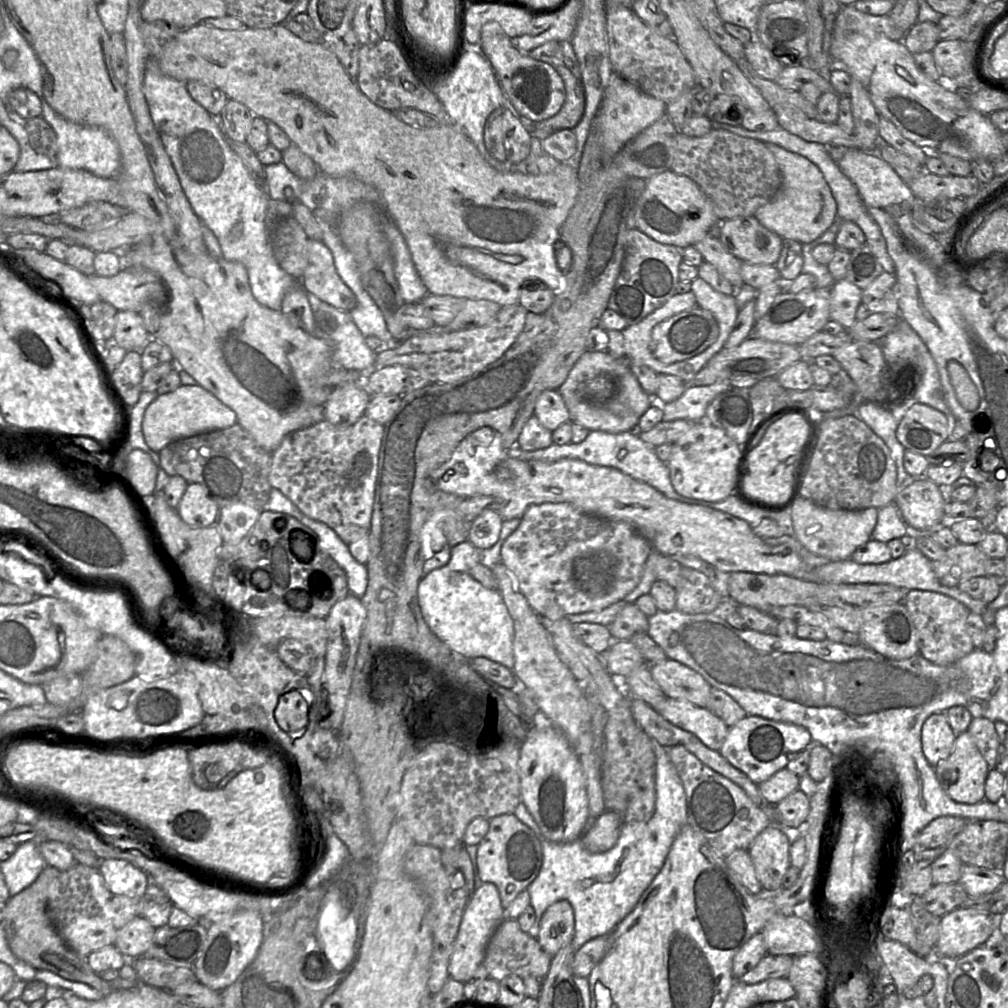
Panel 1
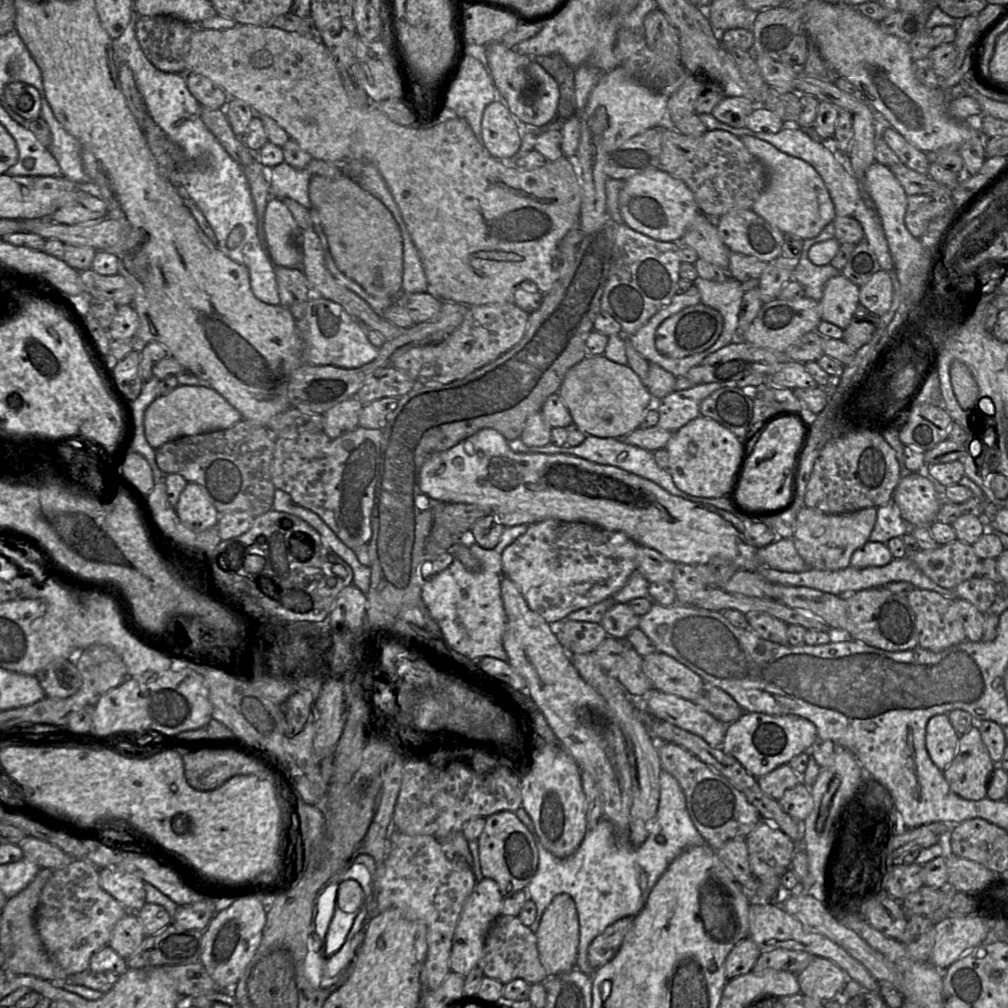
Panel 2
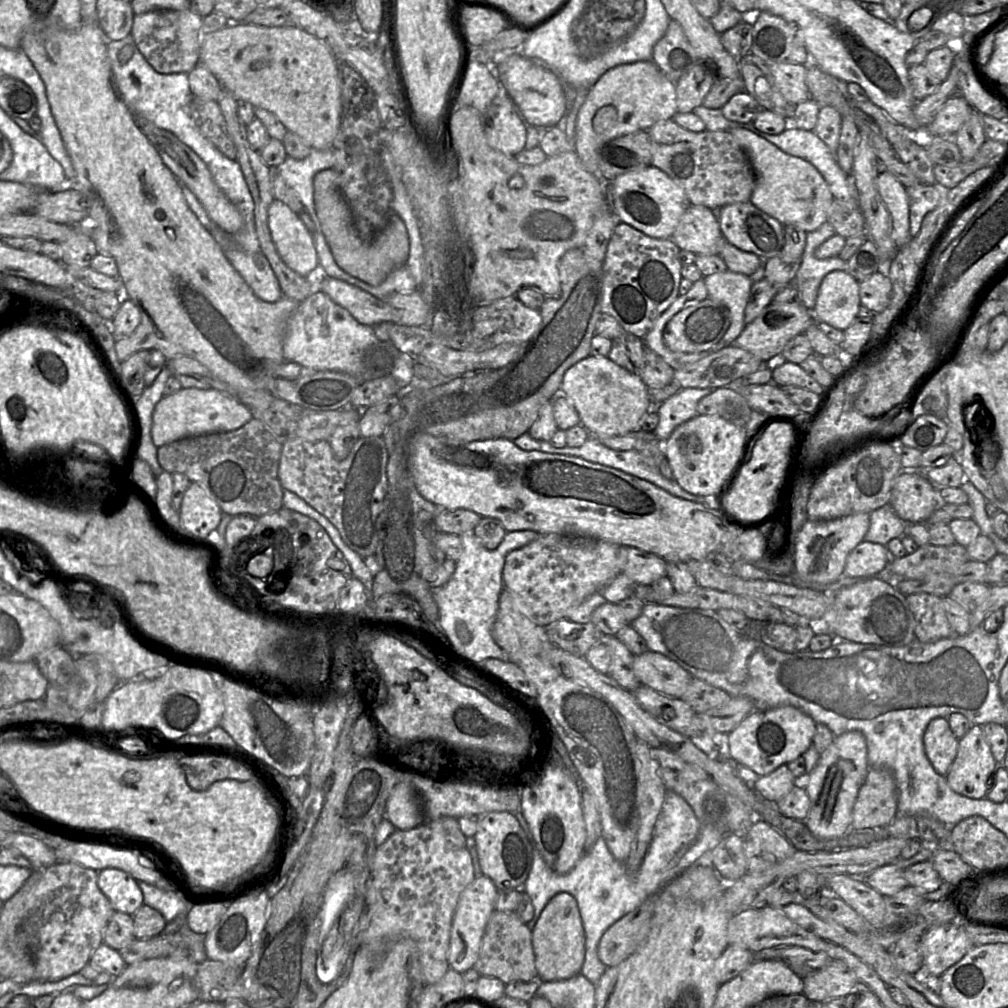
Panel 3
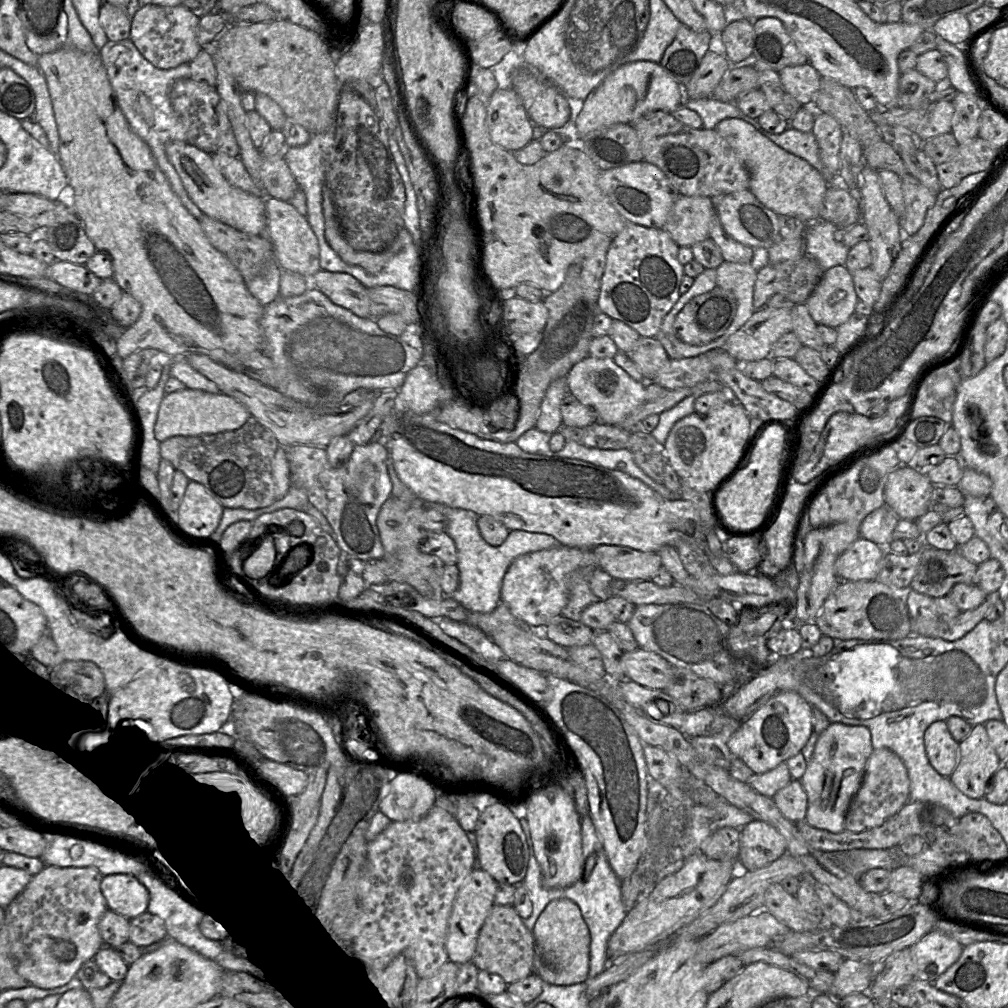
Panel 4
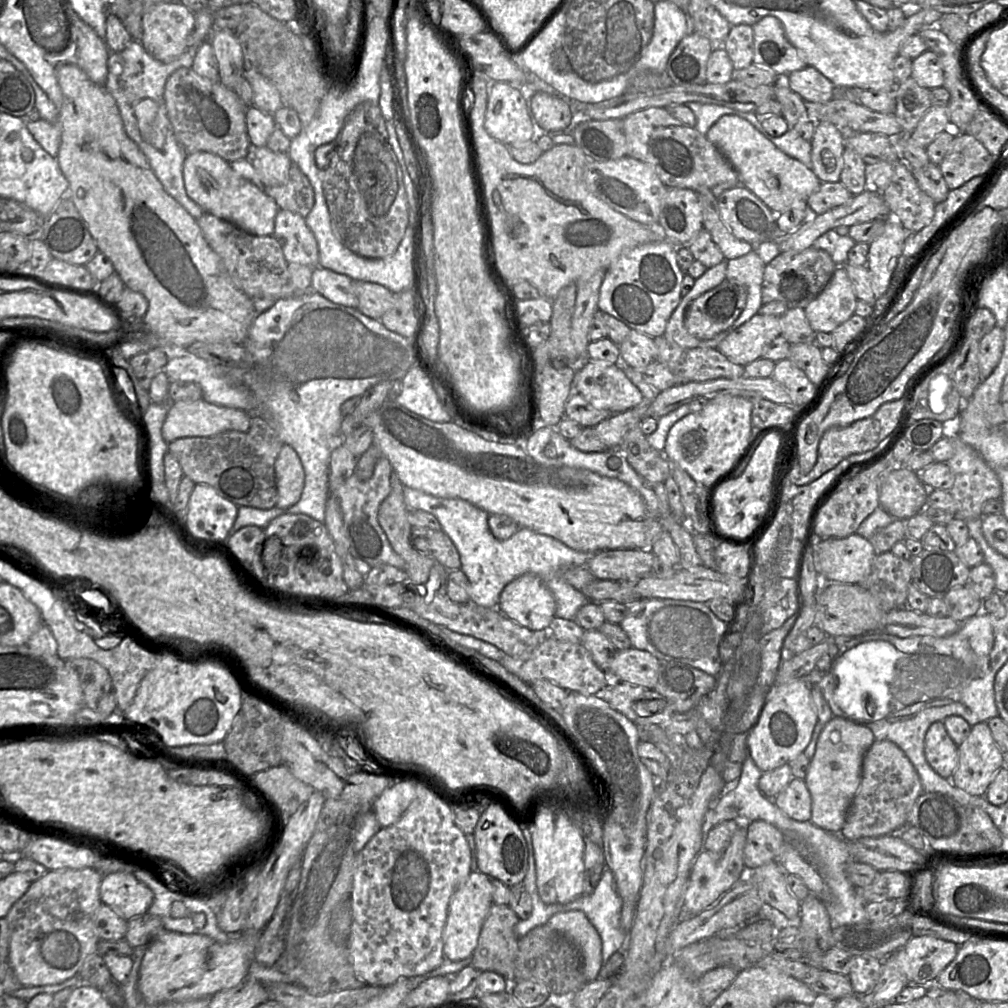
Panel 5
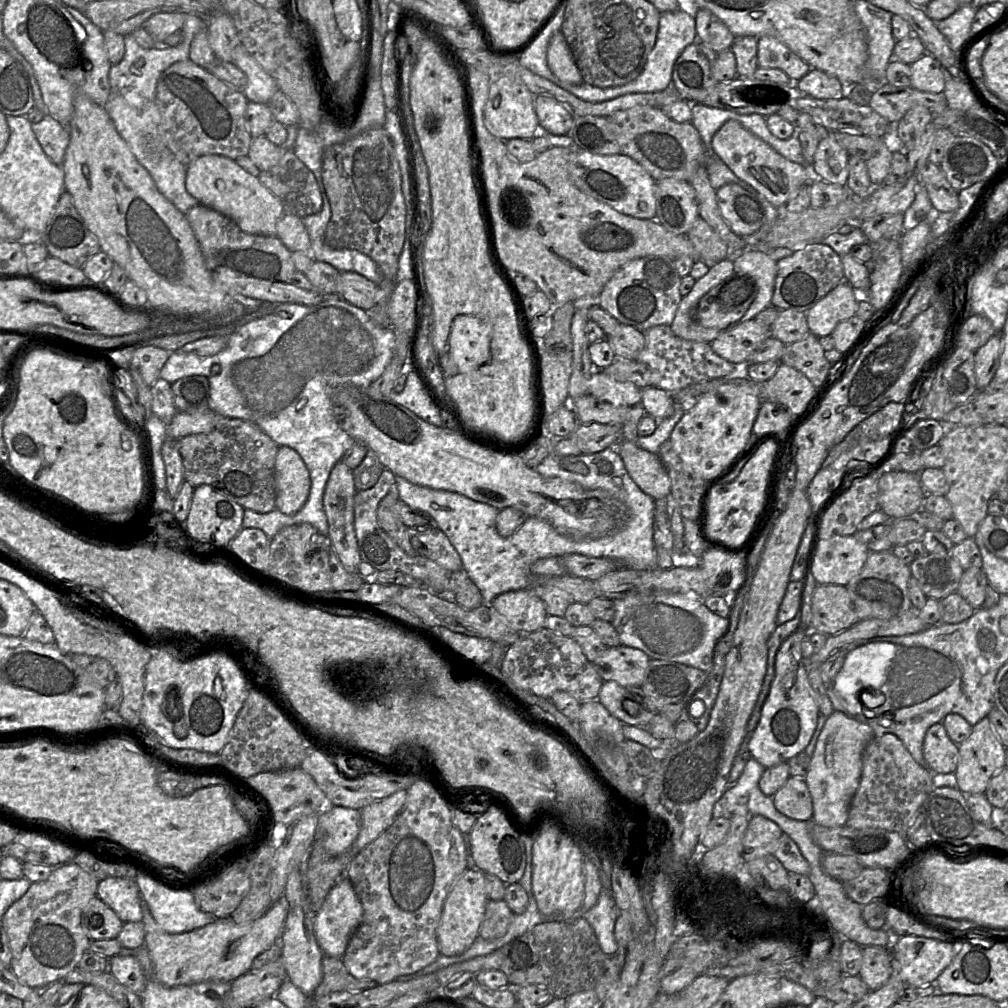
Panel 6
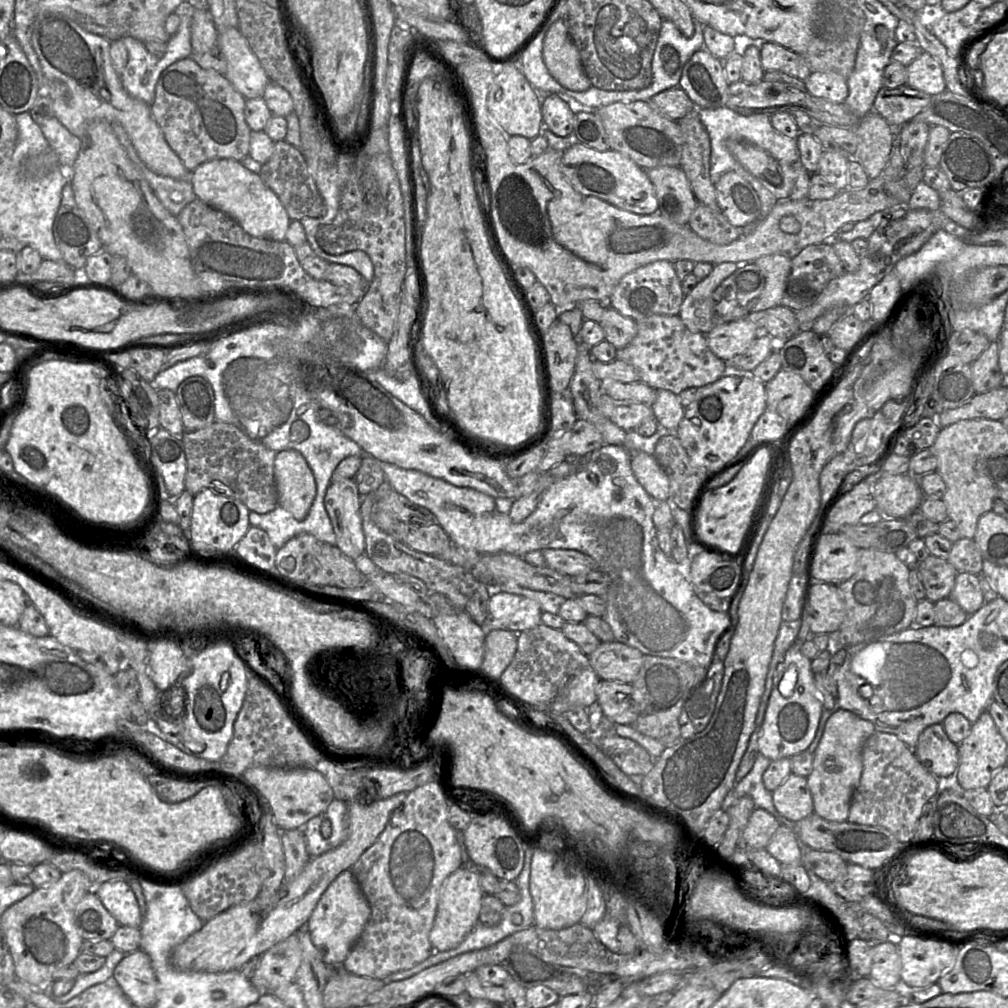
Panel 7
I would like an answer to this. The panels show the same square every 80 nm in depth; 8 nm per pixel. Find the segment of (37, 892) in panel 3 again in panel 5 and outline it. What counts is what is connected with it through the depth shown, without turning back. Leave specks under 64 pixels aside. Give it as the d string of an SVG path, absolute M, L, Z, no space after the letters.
M88 867L83 869L65 868L59 870L48 870L43 877L33 881L26 893L10 908L5 917L8 922L10 936L8 963L23 987L35 987L62 983L75 976L79 972L79 969L83 965L84 961L89 956L97 953L97 945L100 939L95 933L94 913L102 903L99 894L102 876L103 875L99 871Z

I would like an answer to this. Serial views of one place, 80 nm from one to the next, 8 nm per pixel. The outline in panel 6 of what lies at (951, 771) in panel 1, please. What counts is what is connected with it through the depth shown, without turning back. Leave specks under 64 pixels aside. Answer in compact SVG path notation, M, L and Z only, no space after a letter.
M988 717L972 727L970 736L958 745L958 750L959 762L955 770L957 788L965 795L984 794L992 776L1005 767L1006 753Z

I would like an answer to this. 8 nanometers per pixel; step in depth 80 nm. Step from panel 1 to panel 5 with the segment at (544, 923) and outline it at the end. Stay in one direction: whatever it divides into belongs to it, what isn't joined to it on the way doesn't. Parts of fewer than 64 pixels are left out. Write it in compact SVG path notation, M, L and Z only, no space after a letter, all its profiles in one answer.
M580 910L559 912L546 924L562 934L579 950L587 982L597 979L603 965L602 941L585 913Z

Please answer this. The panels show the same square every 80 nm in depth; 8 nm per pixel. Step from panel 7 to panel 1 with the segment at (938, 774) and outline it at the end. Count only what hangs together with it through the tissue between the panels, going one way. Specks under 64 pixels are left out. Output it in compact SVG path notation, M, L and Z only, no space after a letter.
M933 713L925 720L921 729L922 751L932 767L951 754L956 736L945 713Z

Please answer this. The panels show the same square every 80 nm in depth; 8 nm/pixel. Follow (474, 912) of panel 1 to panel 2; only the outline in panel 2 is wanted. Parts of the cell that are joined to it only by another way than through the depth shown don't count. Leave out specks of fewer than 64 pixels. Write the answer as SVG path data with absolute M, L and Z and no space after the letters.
M490 878L478 882L466 899L457 923L450 955L450 970L466 977L482 957L485 939L494 921L501 916L503 896L498 883Z

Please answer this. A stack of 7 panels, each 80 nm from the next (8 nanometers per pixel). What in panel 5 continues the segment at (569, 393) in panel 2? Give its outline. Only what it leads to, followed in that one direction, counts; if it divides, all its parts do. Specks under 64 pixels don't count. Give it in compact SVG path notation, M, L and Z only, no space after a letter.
M588 359L575 372L573 391L595 408L612 414L644 403L640 390L625 375L624 366L620 363Z

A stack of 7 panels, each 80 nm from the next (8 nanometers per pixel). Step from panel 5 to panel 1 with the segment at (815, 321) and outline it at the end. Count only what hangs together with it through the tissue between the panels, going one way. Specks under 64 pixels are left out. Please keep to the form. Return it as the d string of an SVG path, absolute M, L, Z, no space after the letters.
M846 279L835 281L830 288L830 320L850 329L856 321L856 311L862 303L862 291Z

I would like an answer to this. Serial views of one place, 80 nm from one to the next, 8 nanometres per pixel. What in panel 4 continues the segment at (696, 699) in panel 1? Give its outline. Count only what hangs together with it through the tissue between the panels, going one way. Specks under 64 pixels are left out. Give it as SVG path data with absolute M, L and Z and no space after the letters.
M640 647L623 654L624 677L648 688L665 690L672 679L672 668L659 654Z

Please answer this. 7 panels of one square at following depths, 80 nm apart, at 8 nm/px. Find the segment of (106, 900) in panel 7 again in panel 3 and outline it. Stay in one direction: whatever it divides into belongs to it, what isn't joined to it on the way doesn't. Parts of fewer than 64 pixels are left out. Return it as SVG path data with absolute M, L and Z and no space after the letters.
M106 868L98 871L97 885L114 911L133 915L143 905L138 882L123 870Z

